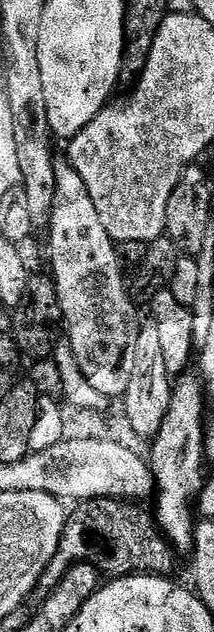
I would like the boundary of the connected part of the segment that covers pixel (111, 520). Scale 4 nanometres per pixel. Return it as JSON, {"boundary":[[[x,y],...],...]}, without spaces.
{"boundary":[[[87,499],[79,502],[74,512],[65,516],[61,524],[62,535],[59,541],[59,549],[52,561],[45,569],[35,585],[32,599],[35,604],[45,603],[47,597],[62,584],[62,579],[70,574],[75,567],[86,565],[93,561],[99,572],[106,577],[121,577],[124,575],[149,575],[157,573],[163,577],[171,574],[170,570],[174,567],[173,546],[168,545],[168,540],[162,534],[161,527],[158,526],[158,520],[153,514],[145,511],[145,506],[139,505],[134,501],[123,501],[121,499]]]}

